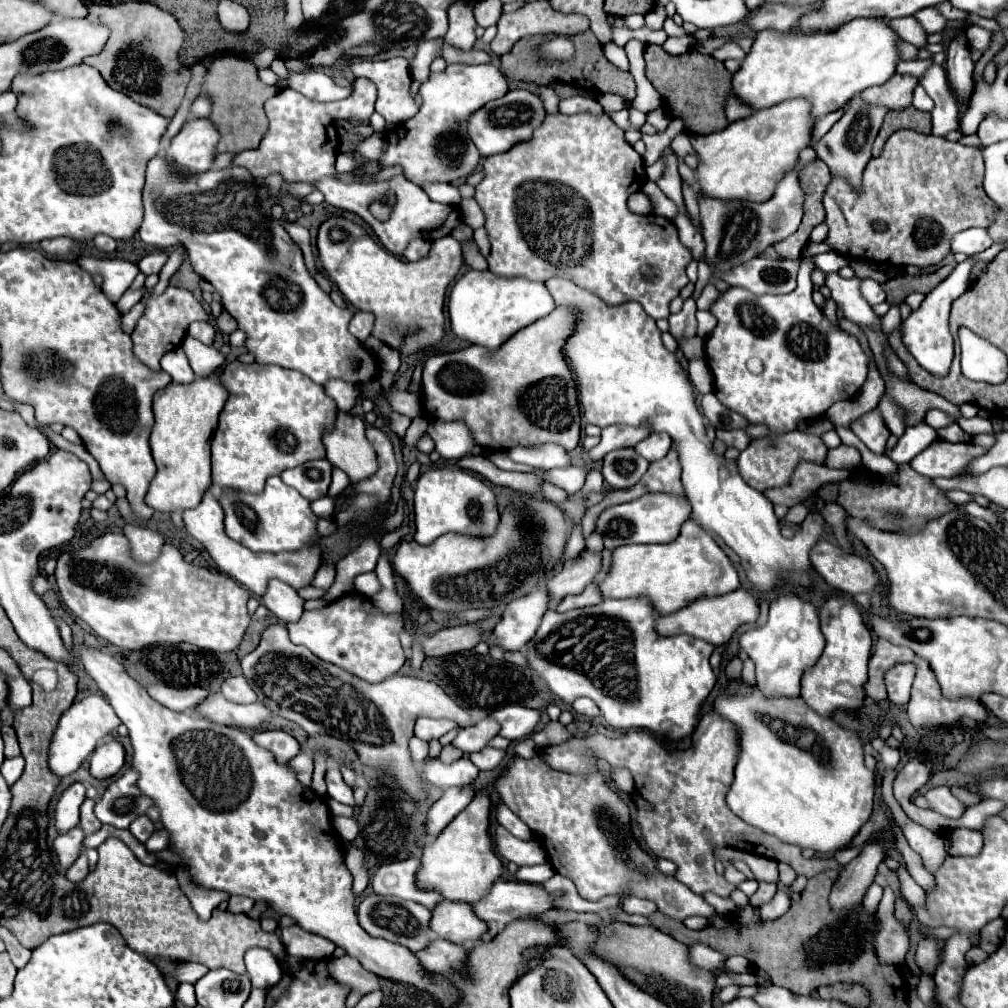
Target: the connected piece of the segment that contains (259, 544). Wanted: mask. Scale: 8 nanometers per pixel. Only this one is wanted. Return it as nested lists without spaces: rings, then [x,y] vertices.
[[[279,476],[267,478],[265,490],[259,494],[221,492],[219,504],[225,512],[227,536],[253,552],[299,550],[303,544],[307,544],[307,540],[317,536],[317,516],[311,512],[309,500],[305,500],[297,490],[285,486]]]

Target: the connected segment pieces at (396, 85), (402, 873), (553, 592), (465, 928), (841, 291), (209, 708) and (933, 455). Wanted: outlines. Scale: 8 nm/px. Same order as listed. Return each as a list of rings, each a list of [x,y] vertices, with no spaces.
[[[373,58],[373,60],[353,60],[351,62],[351,72],[353,76],[365,76],[377,86],[377,102],[375,102],[375,112],[379,112],[387,122],[401,124],[409,120],[411,116],[417,114],[415,100],[409,96],[409,86],[411,86],[411,76],[409,76],[409,62],[405,58]]]
[[[417,858],[383,864],[373,876],[375,894],[393,894],[403,900],[413,900],[417,904],[423,904],[425,908],[431,910],[437,902],[441,902],[441,896],[437,892],[421,892],[415,886],[417,868],[419,868]]]
[[[583,550],[577,558],[565,562],[563,570],[547,580],[547,592],[551,604],[559,604],[569,594],[583,592],[599,574],[601,554],[591,554]]]
[[[443,902],[439,908],[431,910],[431,932],[449,942],[467,944],[467,948],[473,948],[475,940],[483,936],[485,928],[485,922],[477,920],[471,904]]]
[[[831,272],[825,278],[825,286],[831,290],[831,298],[841,306],[843,316],[847,320],[851,320],[855,324],[873,326],[873,328],[877,328],[881,332],[879,316],[871,310],[871,306],[859,294],[859,282],[861,282],[859,278],[845,280],[837,272]]]
[[[211,694],[207,696],[207,700],[199,702],[193,712],[197,712],[199,716],[217,722],[217,724],[225,724],[225,726],[237,726],[237,728],[259,728],[261,722],[269,716],[269,710],[261,704],[235,704],[225,700],[221,694]]]
[[[941,438],[931,442],[923,452],[919,452],[909,466],[927,478],[953,478],[967,468],[967,464],[981,456],[985,448],[975,444],[951,444]]]

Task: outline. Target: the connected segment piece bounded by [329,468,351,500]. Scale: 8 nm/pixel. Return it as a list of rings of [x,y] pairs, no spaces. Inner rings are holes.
[[[333,468],[333,482],[331,482],[331,488],[329,488],[329,496],[335,500],[349,484],[351,484],[349,476],[347,476],[343,470]]]

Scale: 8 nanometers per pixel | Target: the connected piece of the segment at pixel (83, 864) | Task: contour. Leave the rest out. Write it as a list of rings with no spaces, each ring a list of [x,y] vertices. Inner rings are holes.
[[[81,854],[81,856],[75,860],[75,864],[65,872],[67,880],[71,880],[71,882],[79,882],[79,880],[83,880],[87,874],[89,874],[89,870],[87,870],[87,856],[85,856],[85,854]]]

